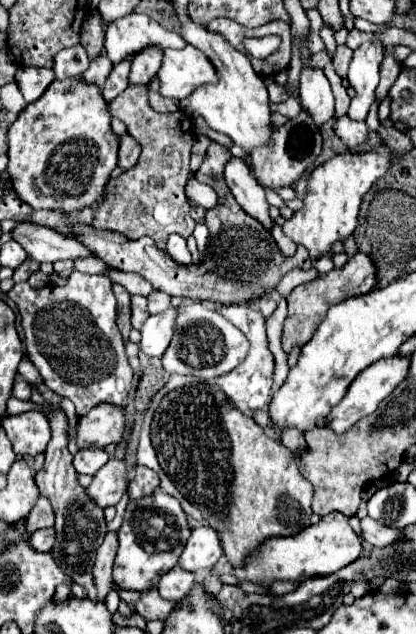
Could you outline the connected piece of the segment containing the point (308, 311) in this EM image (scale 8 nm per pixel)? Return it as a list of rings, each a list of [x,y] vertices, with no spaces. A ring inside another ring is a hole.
[[[358,251],[354,255],[348,257],[346,265],[340,267],[340,269],[332,269],[330,273],[326,275],[320,275],[316,277],[314,281],[306,283],[306,285],[300,285],[296,287],[290,297],[286,299],[288,301],[288,315],[286,315],[286,321],[284,321],[284,333],[282,333],[282,349],[284,353],[288,353],[294,345],[304,345],[310,341],[310,337],[314,335],[316,327],[322,323],[322,319],[326,317],[326,311],[348,299],[348,297],[356,297],[356,295],[362,295],[362,293],[368,293],[376,287],[376,265],[372,263],[372,259]]]

